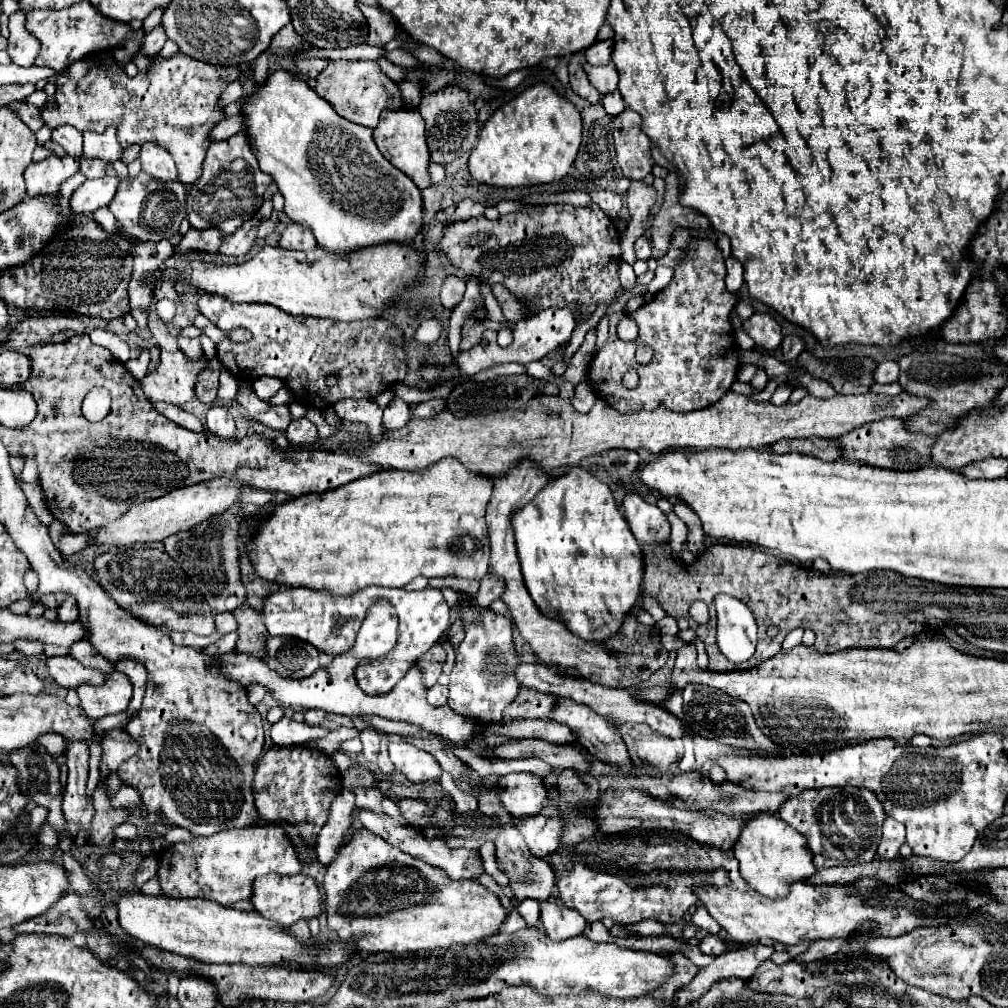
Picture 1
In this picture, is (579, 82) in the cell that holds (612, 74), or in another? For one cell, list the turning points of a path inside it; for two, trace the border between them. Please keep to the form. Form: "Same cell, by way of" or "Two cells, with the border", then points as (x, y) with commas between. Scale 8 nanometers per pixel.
Two cells, with the border (587, 60), (583, 64), (584, 71), (586, 72), (586, 75), (588, 76), (590, 83), (596, 89), (598, 89), (598, 91), (602, 95)

